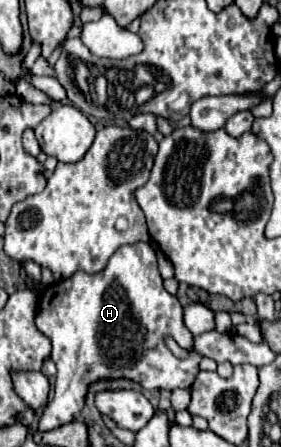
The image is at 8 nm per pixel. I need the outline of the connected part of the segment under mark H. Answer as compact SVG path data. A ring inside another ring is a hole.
M139 241L133 245L123 245L113 253L101 273L75 273L73 277L47 287L45 293L39 297L39 313L35 317L35 323L37 329L51 339L51 359L57 365L55 393L41 413L37 427L39 431L51 431L65 423L71 423L75 415L83 409L87 387L103 377L127 377L141 383L145 389L173 391L177 387L189 387L199 373L197 353L191 353L191 357L187 359L177 359L163 343L163 339L171 335L181 347L191 347L189 341L193 341L193 335L183 323L183 307L179 299L167 293L163 287L163 279L157 269L157 257L149 243Z

